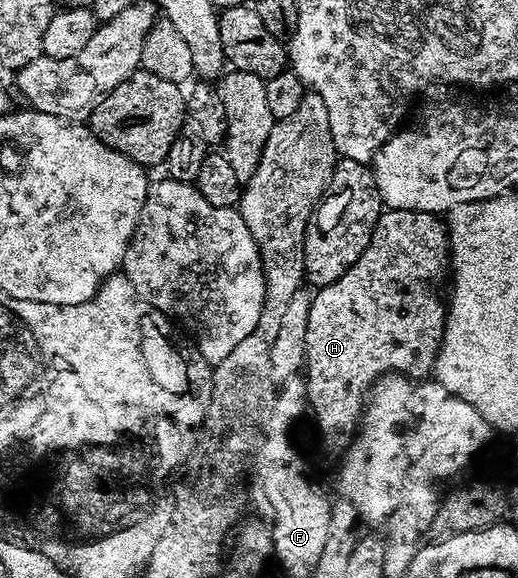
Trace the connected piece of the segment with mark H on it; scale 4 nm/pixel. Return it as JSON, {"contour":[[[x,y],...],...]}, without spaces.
{"contour":[[[386,209],[378,216],[378,222],[372,231],[372,239],[368,243],[364,255],[360,255],[360,259],[356,259],[356,263],[352,263],[352,267],[348,267],[348,271],[344,271],[344,275],[340,275],[340,279],[336,279],[336,283],[328,283],[321,286],[311,296],[310,310],[308,311],[308,327],[304,331],[304,347],[306,348],[306,363],[304,366],[306,404],[309,412],[311,414],[314,412],[314,425],[318,428],[318,433],[322,436],[322,445],[328,452],[342,455],[350,448],[354,435],[358,432],[358,423],[362,419],[362,406],[366,404],[366,394],[369,393],[370,386],[383,373],[401,373],[415,379],[426,379],[431,376],[434,361],[438,358],[438,352],[442,346],[442,336],[446,326],[447,302],[444,300],[443,294],[441,297],[430,285],[436,284],[442,276],[447,276],[449,263],[450,238],[441,216],[425,213],[424,211],[416,211],[415,209]]]}

